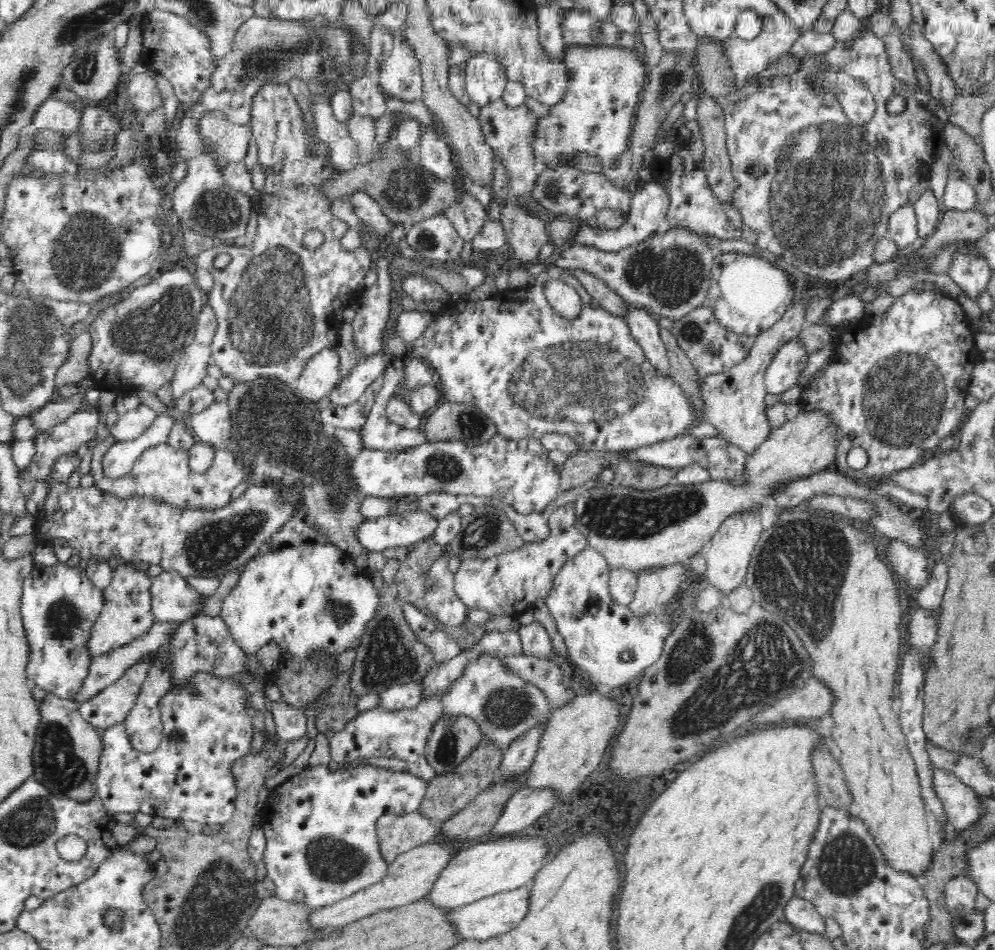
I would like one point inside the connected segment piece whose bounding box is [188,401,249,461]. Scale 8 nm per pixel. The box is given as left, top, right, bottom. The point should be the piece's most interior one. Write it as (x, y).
(212, 426)

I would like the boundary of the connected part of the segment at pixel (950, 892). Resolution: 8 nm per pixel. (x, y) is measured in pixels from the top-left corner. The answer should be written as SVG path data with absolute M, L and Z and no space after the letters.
M970 878L953 879L945 889L945 906L951 917L970 914L975 910L975 898L979 888Z

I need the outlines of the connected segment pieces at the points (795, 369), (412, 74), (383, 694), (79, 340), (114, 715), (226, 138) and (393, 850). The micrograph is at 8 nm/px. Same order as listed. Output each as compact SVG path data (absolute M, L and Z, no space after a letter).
M800 332L779 344L765 372L767 393L780 395L794 385L799 385L810 366L810 354Z
M396 37L394 50L381 64L379 78L382 92L400 104L418 102L422 96L422 81L418 61L413 57L411 47L404 45L402 39Z
M408 683L404 685L392 685L378 691L375 707L386 712L399 712L414 710L421 700L418 685Z
M80 332L69 340L66 356L55 371L55 386L60 388L62 384L76 384L82 378L89 376L86 373L86 355L91 347L91 336L86 332Z
M149 662L136 664L130 670L126 670L126 674L116 682L102 687L87 699L82 699L79 702L82 716L98 730L111 725L118 719L124 720L136 702L148 667Z
M206 112L202 118L202 137L207 139L210 152L224 162L242 161L248 150L248 143L252 140L252 135L252 127L233 124L224 112Z
M419 810L402 815L384 814L378 819L376 828L383 858L389 864L414 846L429 842L440 831L431 818Z

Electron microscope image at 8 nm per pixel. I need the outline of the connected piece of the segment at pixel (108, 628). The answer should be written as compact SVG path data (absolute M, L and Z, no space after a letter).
M126 564L114 571L110 586L103 592L99 618L92 628L89 645L93 650L92 656L108 652L118 646L124 646L147 631L147 628L154 622L149 607L150 597L147 592L149 586L150 581L146 572L137 571Z

